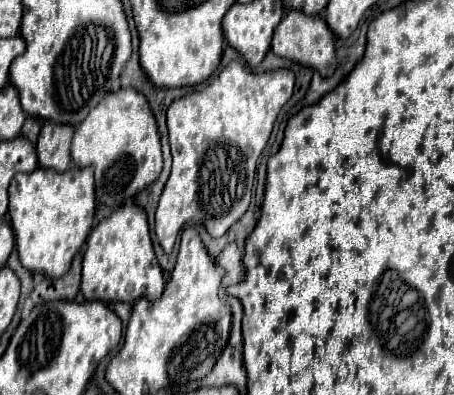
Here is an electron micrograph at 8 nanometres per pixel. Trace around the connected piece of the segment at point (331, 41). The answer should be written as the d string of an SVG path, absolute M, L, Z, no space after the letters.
M289 10L283 22L275 28L271 50L287 60L295 60L307 68L315 68L323 78L333 76L337 68L337 56L335 56L335 36L329 30L327 22L321 16L309 16L301 10Z

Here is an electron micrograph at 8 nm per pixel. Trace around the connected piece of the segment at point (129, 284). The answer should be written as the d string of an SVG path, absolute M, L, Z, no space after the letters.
M125 204L101 220L89 234L83 254L81 292L87 300L135 302L137 298L159 298L165 278L159 268L149 236L147 214L137 204Z

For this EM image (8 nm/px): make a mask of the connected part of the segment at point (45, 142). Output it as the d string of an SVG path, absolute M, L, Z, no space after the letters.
M43 122L39 142L37 142L37 156L39 166L53 168L53 170L67 170L71 166L71 138L73 138L75 126L69 124L57 124L57 122Z

